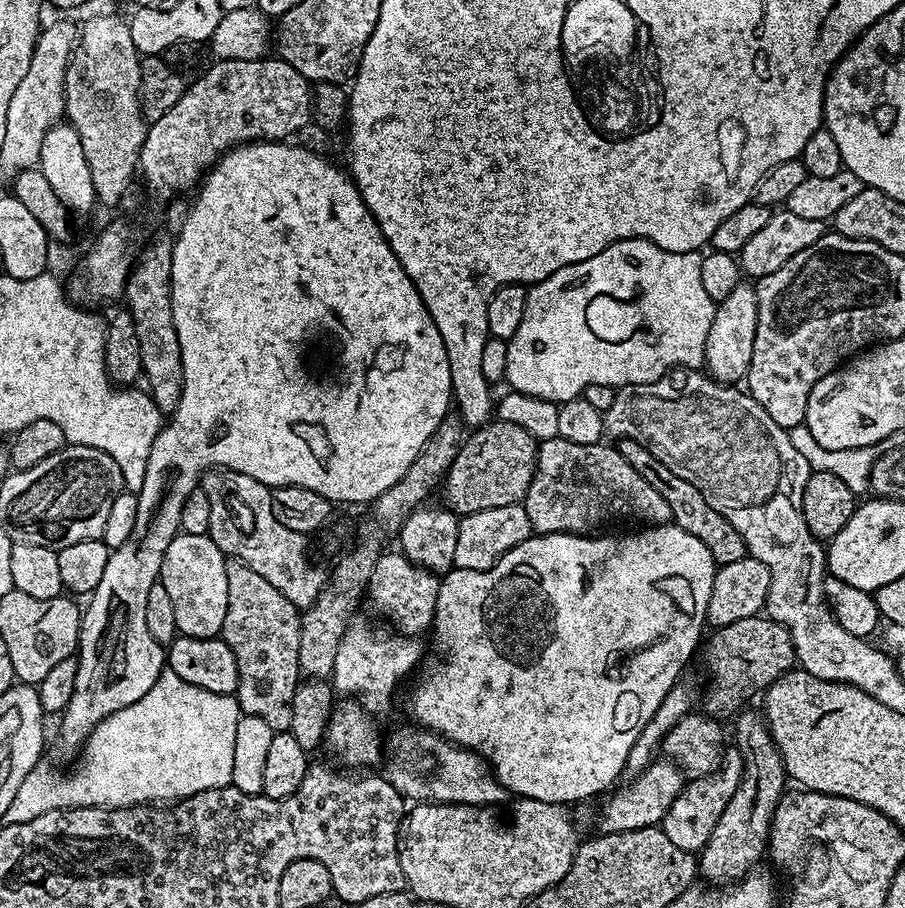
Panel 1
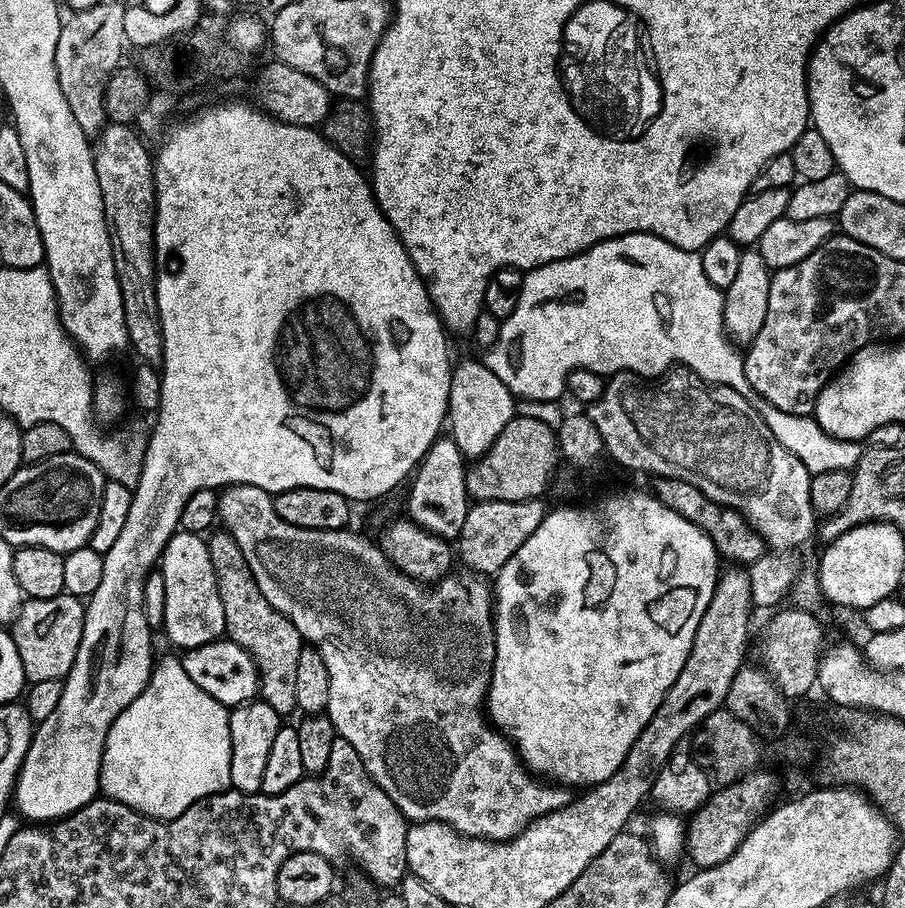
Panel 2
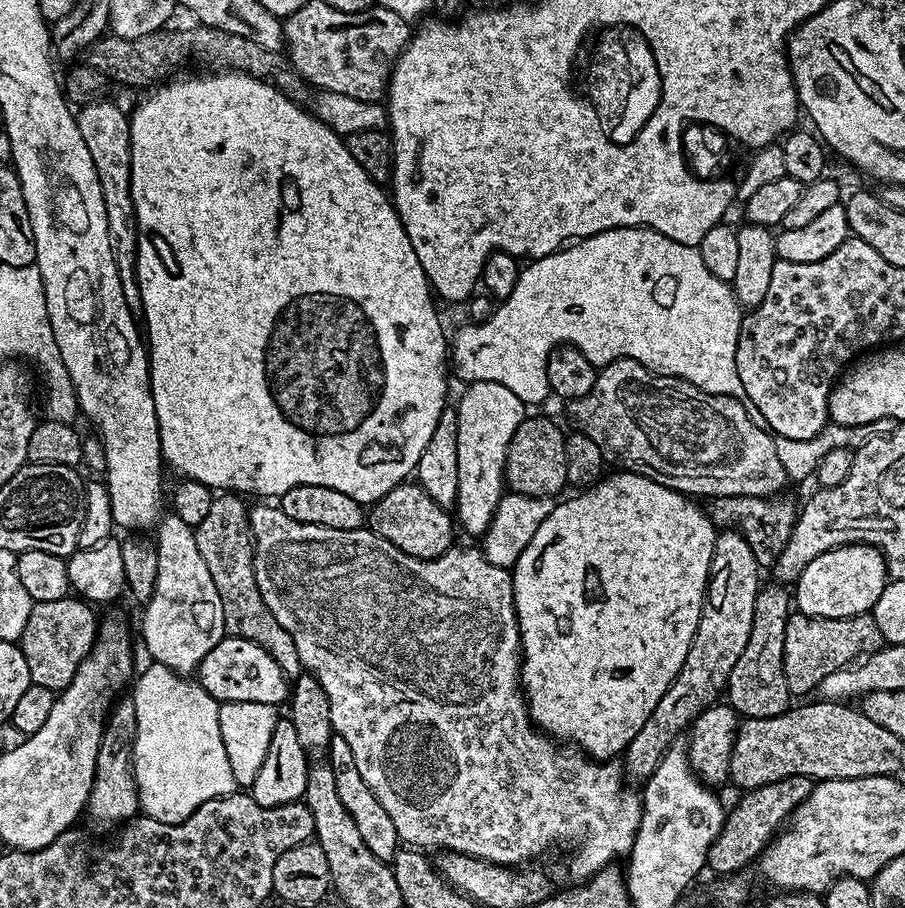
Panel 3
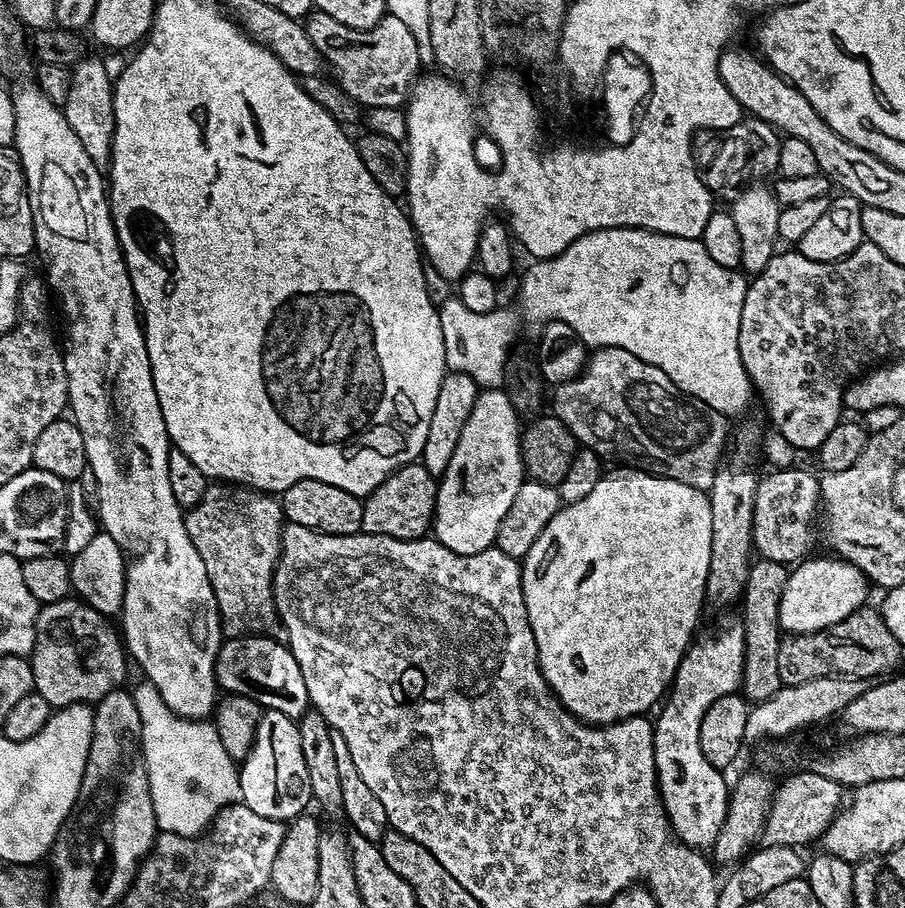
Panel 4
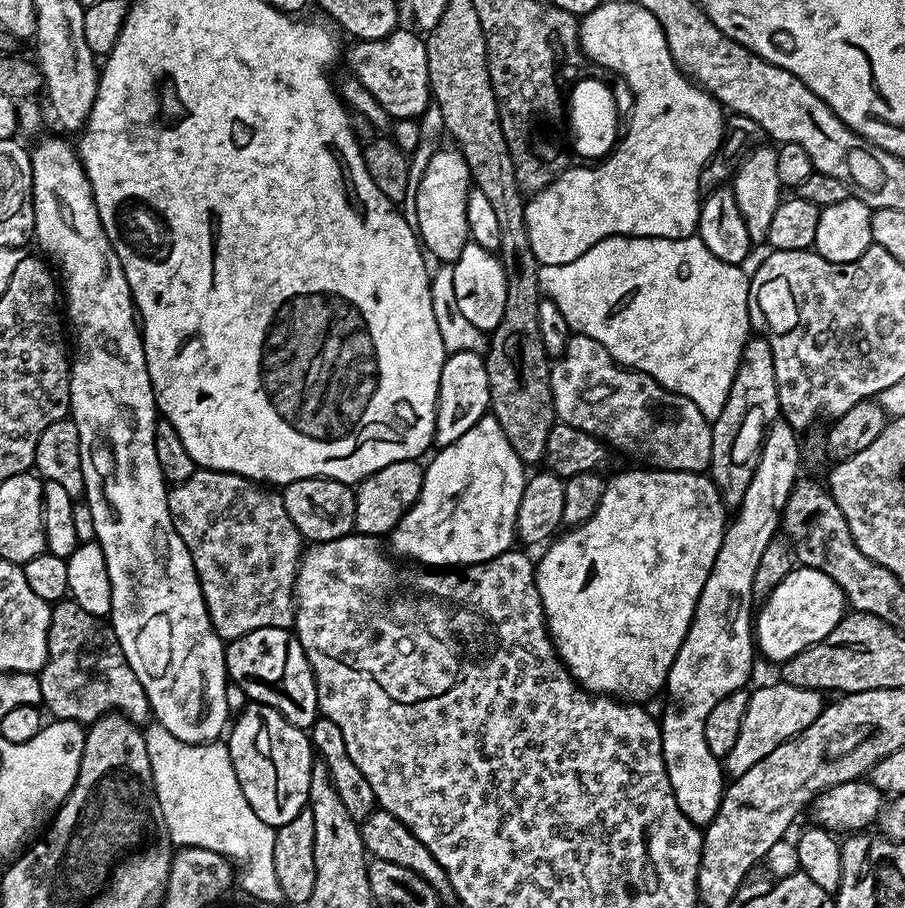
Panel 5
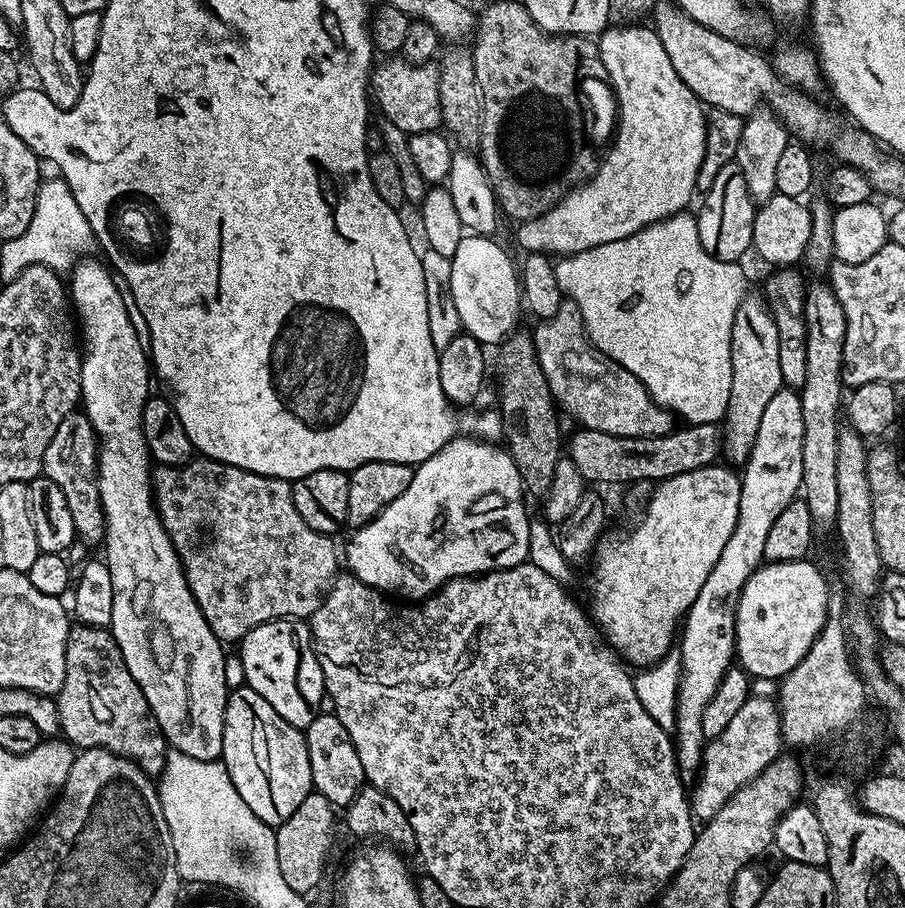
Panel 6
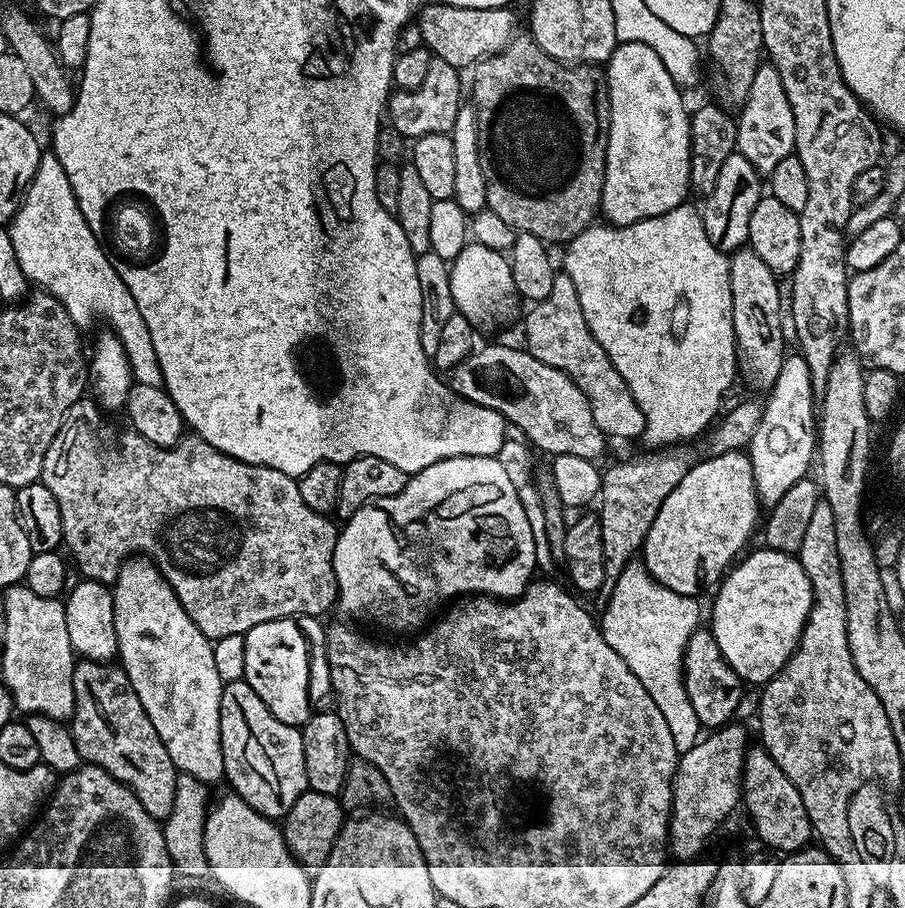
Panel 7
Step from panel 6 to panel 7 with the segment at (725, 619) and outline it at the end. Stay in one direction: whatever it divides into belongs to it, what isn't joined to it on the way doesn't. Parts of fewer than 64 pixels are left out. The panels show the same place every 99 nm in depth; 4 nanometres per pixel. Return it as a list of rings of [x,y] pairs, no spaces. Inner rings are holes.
[[[799,354],[785,355],[782,370],[770,389],[769,400],[763,401],[762,422],[758,422],[756,437],[748,443],[746,454],[756,473],[754,486],[756,499],[770,509],[794,486],[805,479],[808,467],[814,464],[814,393],[810,370]],[[813,399],[813,400],[812,400]],[[812,424],[812,428],[811,428]]]

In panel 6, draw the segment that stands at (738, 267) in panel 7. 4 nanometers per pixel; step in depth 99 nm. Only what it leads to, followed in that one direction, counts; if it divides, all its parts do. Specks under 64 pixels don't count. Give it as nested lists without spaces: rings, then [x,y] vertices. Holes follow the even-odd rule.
[[[749,291],[742,298],[738,314],[734,314],[734,330],[730,338],[732,381],[730,402],[722,421],[722,456],[732,466],[747,465],[750,450],[754,450],[756,445],[762,414],[766,414],[770,398],[785,387],[782,366],[778,362],[778,326],[768,308],[767,299],[759,291],[756,292]]]

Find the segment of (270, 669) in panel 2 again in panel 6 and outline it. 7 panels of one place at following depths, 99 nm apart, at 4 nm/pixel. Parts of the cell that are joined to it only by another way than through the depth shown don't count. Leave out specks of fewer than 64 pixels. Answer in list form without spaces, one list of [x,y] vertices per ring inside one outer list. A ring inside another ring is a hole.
[[[193,458],[189,464],[181,468],[157,467],[152,474],[152,487],[156,501],[156,511],[160,514],[160,520],[164,524],[166,534],[178,554],[180,564],[184,567],[184,573],[188,579],[190,590],[214,634],[221,642],[239,642],[250,630],[262,626],[271,620],[303,620],[307,621],[318,610],[318,606],[324,600],[325,594],[331,588],[333,580],[338,575],[336,569],[336,544],[331,535],[316,532],[306,522],[302,522],[302,514],[298,514],[298,506],[294,506],[292,497],[292,485],[289,481],[279,480],[273,476],[254,474],[250,470],[242,470],[238,466],[230,466],[226,462],[209,460],[207,458]]]

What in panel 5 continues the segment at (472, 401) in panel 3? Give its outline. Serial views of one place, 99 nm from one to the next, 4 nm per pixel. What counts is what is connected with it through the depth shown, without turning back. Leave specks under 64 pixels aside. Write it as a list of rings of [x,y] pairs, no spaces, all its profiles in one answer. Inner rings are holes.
[[[491,414],[483,416],[481,420],[474,422],[474,426],[470,426],[470,430],[466,430],[466,434],[462,434],[462,438],[458,438],[458,442],[439,449],[435,454],[437,456],[432,461],[427,461],[422,490],[418,494],[414,506],[410,506],[408,513],[401,518],[398,526],[390,534],[390,541],[392,540],[393,548],[391,548],[391,551],[397,557],[405,556],[405,558],[400,557],[405,561],[415,562],[420,566],[427,566],[432,570],[456,570],[461,566],[467,566],[469,564],[481,564],[490,558],[498,558],[498,554],[509,551],[517,539],[516,519],[518,518],[518,502],[522,502],[522,490],[524,489],[526,479],[526,465],[520,461],[518,454],[514,454],[514,446],[510,446],[510,442],[506,442],[506,434],[502,434],[502,426],[496,421],[496,417]]]

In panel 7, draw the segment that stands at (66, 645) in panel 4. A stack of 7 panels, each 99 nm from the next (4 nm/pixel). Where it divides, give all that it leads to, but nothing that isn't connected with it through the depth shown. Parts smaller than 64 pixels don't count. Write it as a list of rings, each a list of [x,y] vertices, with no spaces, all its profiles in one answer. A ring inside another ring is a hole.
[[[80,658],[72,681],[74,710],[70,727],[81,761],[106,770],[115,780],[128,785],[157,822],[167,820],[174,806],[178,770],[170,754],[166,754],[166,746],[158,738],[158,730],[154,730],[154,722],[150,722],[138,694],[134,694],[123,667]]]

